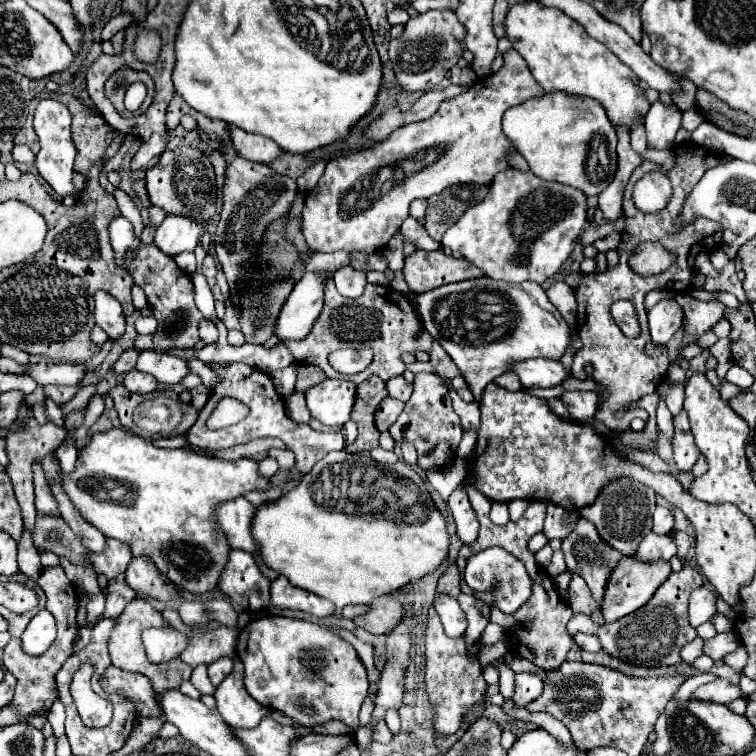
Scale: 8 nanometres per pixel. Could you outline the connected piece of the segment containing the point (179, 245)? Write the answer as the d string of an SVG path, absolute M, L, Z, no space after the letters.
M168 214L164 222L156 228L154 244L164 250L164 254L180 254L194 250L200 240L200 224L186 214Z

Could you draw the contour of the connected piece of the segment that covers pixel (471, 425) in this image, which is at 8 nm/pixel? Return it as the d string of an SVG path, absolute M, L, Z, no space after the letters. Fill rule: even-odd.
M446 379L445 383L449 389L452 402L454 402L454 412L460 416L464 430L478 432L478 428L480 428L480 410L478 410L478 404L476 402L474 404L468 404L468 402L460 400L456 391L452 390L451 380Z

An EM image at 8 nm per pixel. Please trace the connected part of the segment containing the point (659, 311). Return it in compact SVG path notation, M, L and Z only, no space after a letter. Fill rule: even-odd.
M662 298L654 308L648 310L652 342L664 346L680 330L680 322L682 322L680 304L672 298Z

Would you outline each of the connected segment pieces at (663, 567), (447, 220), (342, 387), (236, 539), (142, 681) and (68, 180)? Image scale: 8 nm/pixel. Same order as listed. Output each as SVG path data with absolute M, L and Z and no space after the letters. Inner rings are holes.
M624 558L620 560L620 566L616 566L616 570L612 572L612 578L608 580L608 590L604 594L604 608L602 608L602 616L604 622L614 622L626 614L632 614L634 610L642 608L652 596L654 592L660 588L660 584L670 576L670 564L668 562L636 562L636 558Z
M454 184L442 190L438 196L428 198L426 208L426 232L434 240L442 240L448 226L468 210L468 206L474 206L484 198L488 192L488 186L476 186L476 184Z
M324 380L322 384L308 388L304 394L312 418L326 426L344 426L350 420L354 392L356 384L352 382Z
M246 498L226 500L216 506L216 524L226 534L228 544L232 548L240 548L246 552L254 552L256 544L252 544L250 522L252 522L252 504Z
M110 664L100 680L100 686L106 694L118 694L132 700L141 717L162 717L162 712L156 710L156 694L152 690L152 684L142 674L126 672Z
M42 100L34 112L34 130L40 140L40 152L36 154L36 168L38 168L40 176L54 188L56 194L60 194L60 196L72 194L78 200L80 192L76 192L72 186L72 174L74 174L72 166L74 166L74 158L76 158L76 146L70 136L68 108L56 100Z

